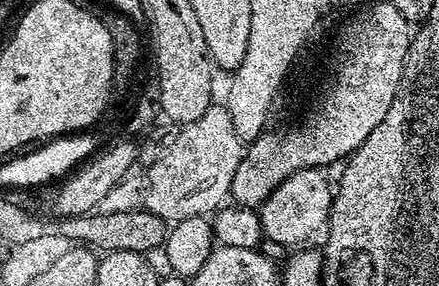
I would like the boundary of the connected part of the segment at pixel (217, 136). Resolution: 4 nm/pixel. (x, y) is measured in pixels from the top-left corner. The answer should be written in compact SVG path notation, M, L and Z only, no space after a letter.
M212 103L201 119L182 126L171 146L156 159L147 173L147 186L142 186L142 208L167 223L190 217L214 214L228 200L233 175L245 152L244 142L233 131L229 111Z

